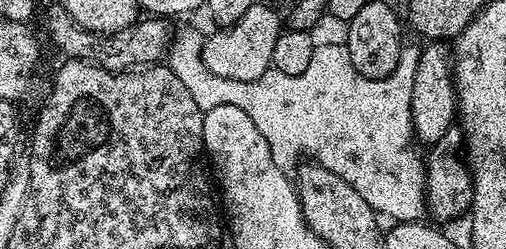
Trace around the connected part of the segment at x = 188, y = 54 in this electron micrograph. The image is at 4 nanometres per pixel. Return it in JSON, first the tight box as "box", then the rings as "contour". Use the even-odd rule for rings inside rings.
{"box":[166,29,426,223],"contour":[[[196,29],[179,30],[166,54],[168,68],[182,79],[200,109],[229,105],[246,111],[270,143],[274,163],[280,169],[292,171],[302,159],[314,159],[315,164],[346,179],[377,215],[385,213],[396,223],[419,221],[425,216],[426,161],[416,154],[410,111],[410,91],[414,91],[414,71],[420,58],[417,46],[405,44],[401,48],[398,67],[388,77],[364,77],[350,63],[343,44],[320,43],[302,75],[269,71],[258,81],[239,81],[222,79],[204,66],[200,57],[204,39],[205,34]]]}

